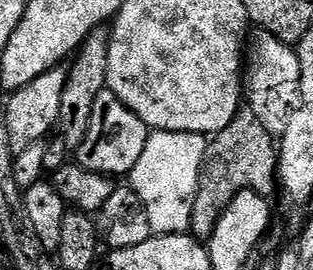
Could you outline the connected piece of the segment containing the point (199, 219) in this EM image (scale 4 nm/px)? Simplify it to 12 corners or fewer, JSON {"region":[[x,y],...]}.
{"region":[[250,110],[210,137],[190,231],[239,191],[277,192],[276,137]]}

